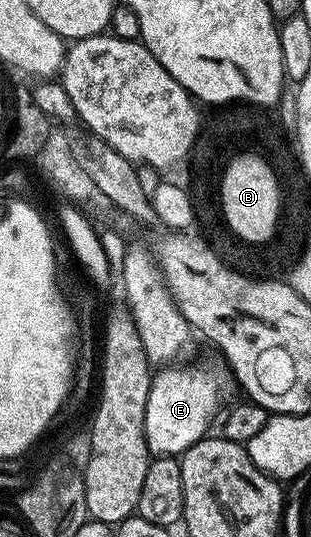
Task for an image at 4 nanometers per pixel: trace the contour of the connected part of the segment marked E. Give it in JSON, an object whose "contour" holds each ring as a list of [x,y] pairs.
{"contour":[[[167,365],[150,379],[150,395],[146,405],[146,443],[154,456],[181,456],[192,444],[207,437],[210,421],[218,410],[218,374],[202,366]]]}

